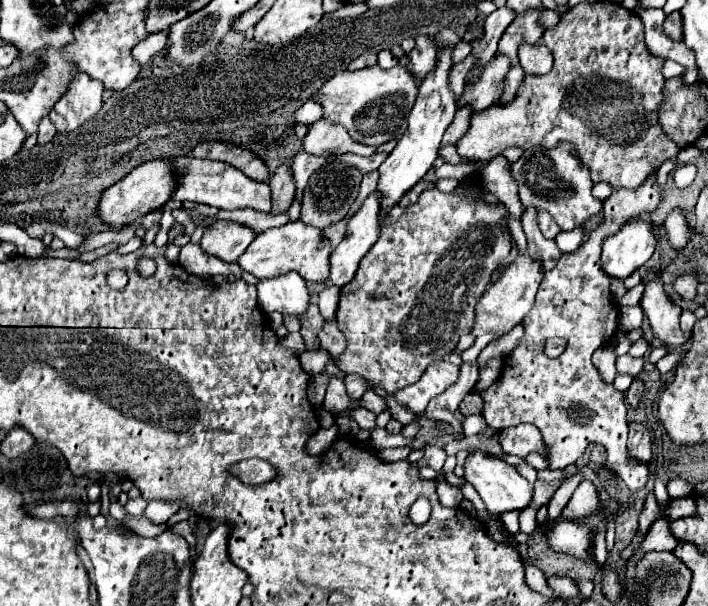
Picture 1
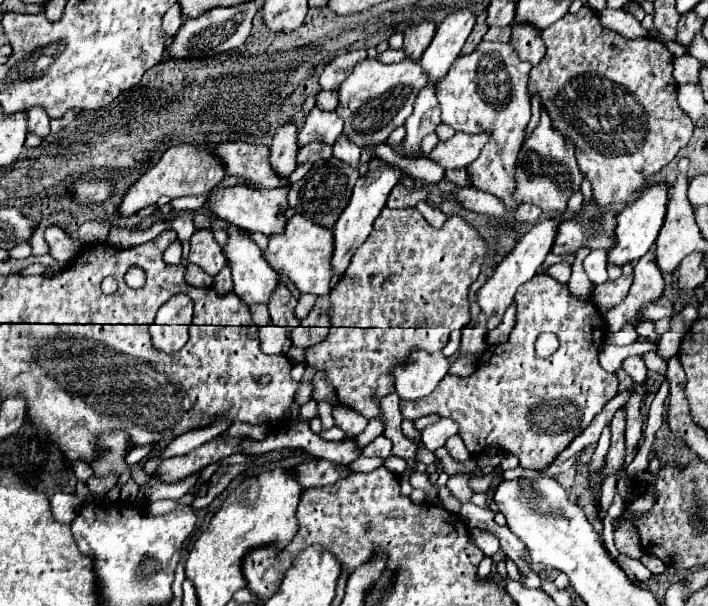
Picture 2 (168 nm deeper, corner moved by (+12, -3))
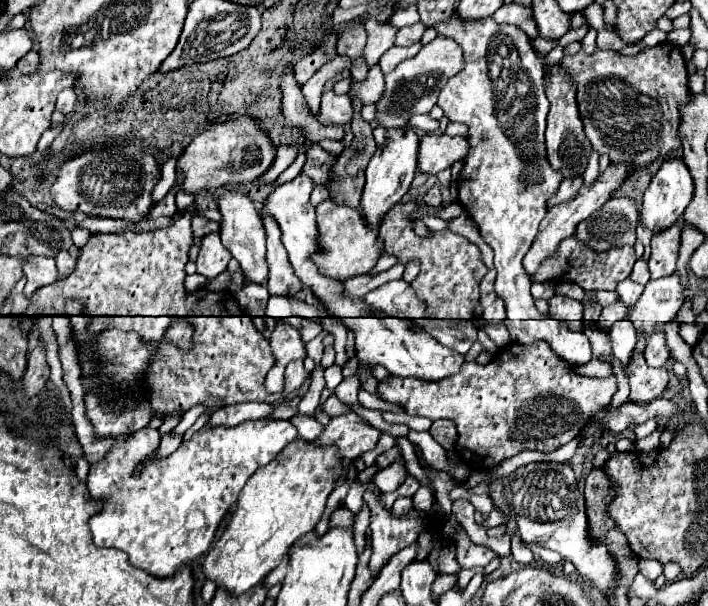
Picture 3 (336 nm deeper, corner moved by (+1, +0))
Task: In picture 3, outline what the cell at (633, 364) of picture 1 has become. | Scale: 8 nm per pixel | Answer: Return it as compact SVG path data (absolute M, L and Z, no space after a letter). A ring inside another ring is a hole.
M655 332L645 346L645 360L647 360L649 366L659 368L667 362L667 358L669 358L669 350L667 350L667 344L665 344L665 334Z

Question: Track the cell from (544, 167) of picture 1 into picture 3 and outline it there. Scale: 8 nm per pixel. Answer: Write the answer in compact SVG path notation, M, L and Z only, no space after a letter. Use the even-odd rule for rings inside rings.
M557 64L551 70L551 80L547 84L547 98L551 102L549 118L547 118L547 130L545 130L545 146L547 146L547 162L553 170L559 170L563 178L581 176L587 168L587 160L591 156L591 144L585 138L583 124L577 112L575 102L575 84L567 78L567 74Z

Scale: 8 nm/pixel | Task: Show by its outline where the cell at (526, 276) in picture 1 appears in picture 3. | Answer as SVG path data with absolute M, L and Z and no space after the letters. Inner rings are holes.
M611 164L603 174L599 174L599 178L597 178L591 186L583 186L583 188L579 190L579 194L577 194L575 198L571 198L571 202L563 202L563 204L559 204L559 206L553 206L553 208L547 212L547 216L543 218L543 222L541 222L541 226L539 226L539 234L537 234L533 246L529 248L527 256L523 258L523 268L525 268L525 272L527 272L529 276L533 276L533 274L539 270L539 266L541 266L547 258L551 258L551 254L555 254L555 252L559 250L559 244L561 244L565 238L569 238L569 236L575 234L575 228L577 228L577 224L579 224L581 220L589 218L597 208L601 208L601 206L609 200L611 192L617 190L617 188L623 184L623 182L619 182L619 178L623 178L623 166L613 166L613 164Z

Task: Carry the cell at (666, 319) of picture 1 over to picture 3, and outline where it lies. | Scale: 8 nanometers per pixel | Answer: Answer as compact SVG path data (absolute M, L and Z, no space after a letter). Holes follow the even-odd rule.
M677 224L667 228L663 234L653 236L651 258L649 258L651 280L671 276L675 272L677 250L679 250L679 226Z

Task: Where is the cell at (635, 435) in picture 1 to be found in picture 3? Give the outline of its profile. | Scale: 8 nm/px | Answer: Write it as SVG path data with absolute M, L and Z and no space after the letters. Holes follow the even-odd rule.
M637 334L637 338L639 340L629 364L629 384L631 384L629 400L635 404L649 404L651 400L661 396L661 392L669 382L669 374L665 368L651 368L645 364L645 358L643 358L645 336Z

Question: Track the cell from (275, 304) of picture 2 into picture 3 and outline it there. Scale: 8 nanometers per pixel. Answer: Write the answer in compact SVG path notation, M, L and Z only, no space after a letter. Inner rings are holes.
M271 218L263 220L267 230L267 262L269 262L269 282L267 290L273 296L297 296L303 290L301 280L293 274L287 258L287 250L281 244L281 234Z

